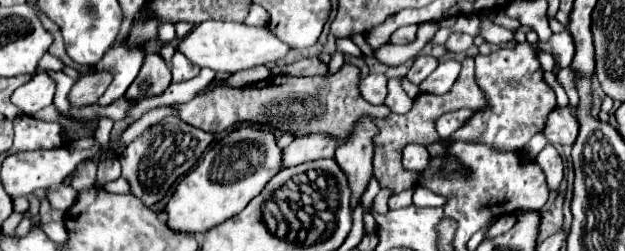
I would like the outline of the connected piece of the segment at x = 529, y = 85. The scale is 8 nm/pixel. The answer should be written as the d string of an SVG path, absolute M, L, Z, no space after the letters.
M520 43L514 49L476 55L476 81L478 85L482 85L482 91L490 101L490 109L476 111L476 115L470 117L470 125L453 133L449 137L450 142L486 141L498 149L522 149L530 141L532 133L536 135L544 129L548 113L556 107L556 95L554 89L544 81L544 71L540 67L536 51L536 45Z

